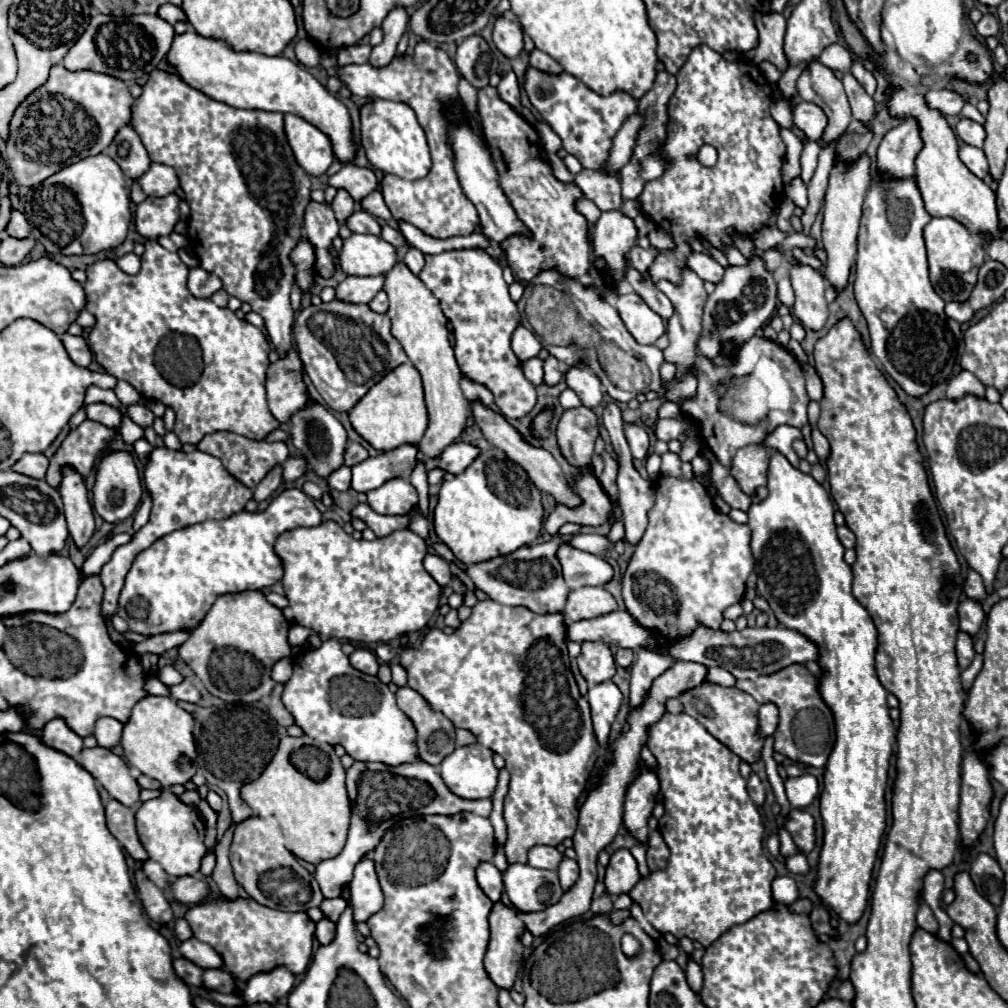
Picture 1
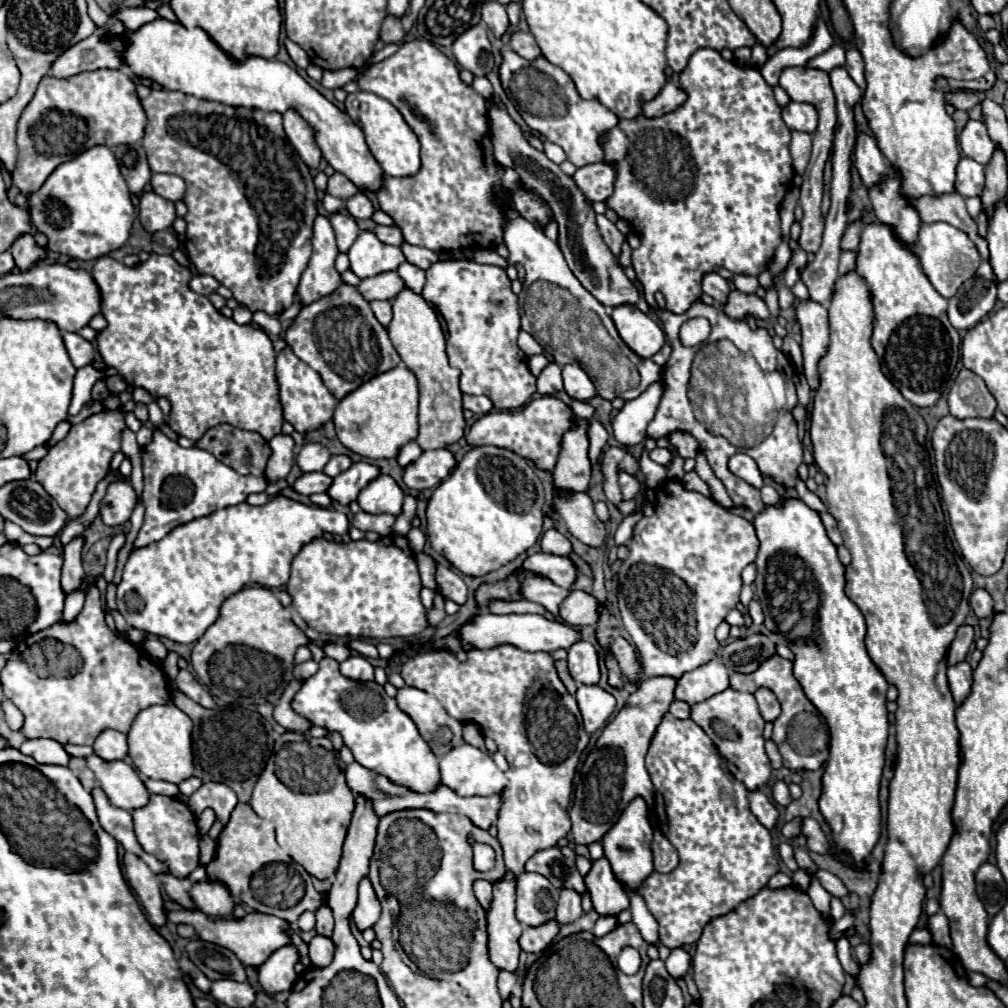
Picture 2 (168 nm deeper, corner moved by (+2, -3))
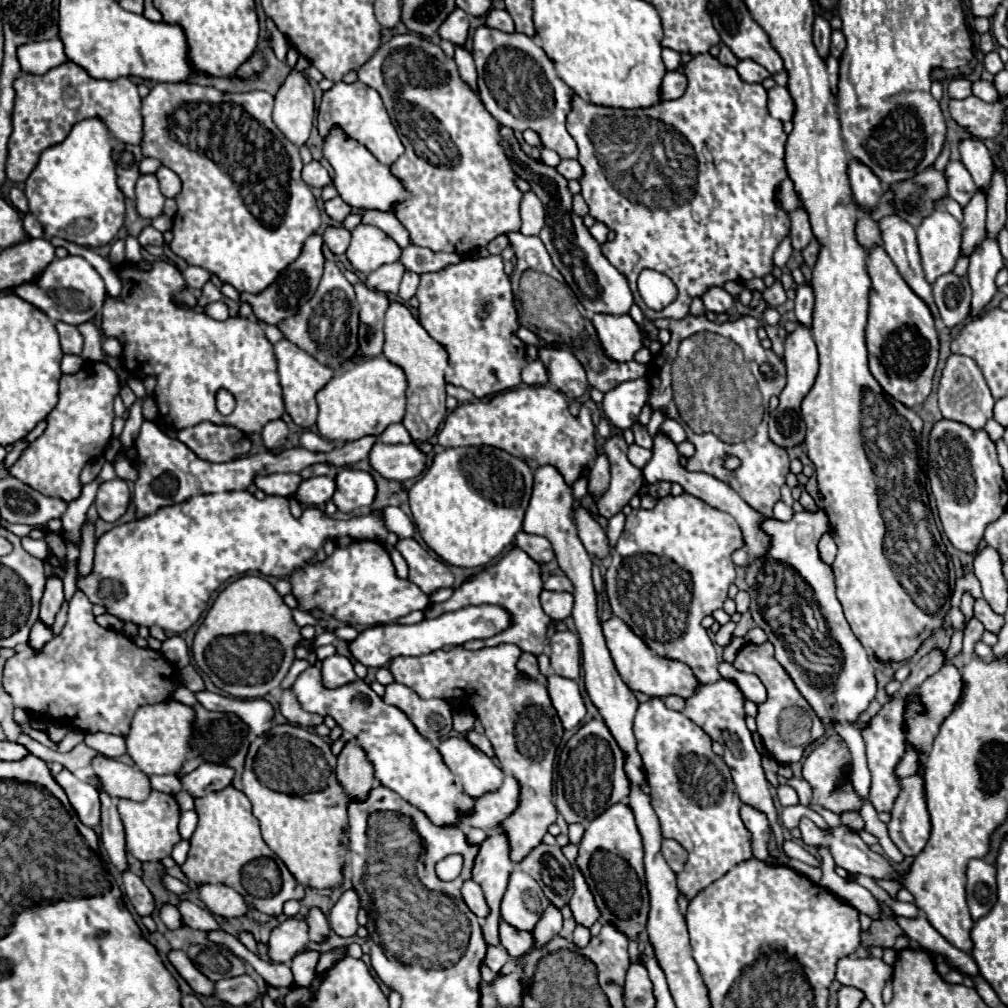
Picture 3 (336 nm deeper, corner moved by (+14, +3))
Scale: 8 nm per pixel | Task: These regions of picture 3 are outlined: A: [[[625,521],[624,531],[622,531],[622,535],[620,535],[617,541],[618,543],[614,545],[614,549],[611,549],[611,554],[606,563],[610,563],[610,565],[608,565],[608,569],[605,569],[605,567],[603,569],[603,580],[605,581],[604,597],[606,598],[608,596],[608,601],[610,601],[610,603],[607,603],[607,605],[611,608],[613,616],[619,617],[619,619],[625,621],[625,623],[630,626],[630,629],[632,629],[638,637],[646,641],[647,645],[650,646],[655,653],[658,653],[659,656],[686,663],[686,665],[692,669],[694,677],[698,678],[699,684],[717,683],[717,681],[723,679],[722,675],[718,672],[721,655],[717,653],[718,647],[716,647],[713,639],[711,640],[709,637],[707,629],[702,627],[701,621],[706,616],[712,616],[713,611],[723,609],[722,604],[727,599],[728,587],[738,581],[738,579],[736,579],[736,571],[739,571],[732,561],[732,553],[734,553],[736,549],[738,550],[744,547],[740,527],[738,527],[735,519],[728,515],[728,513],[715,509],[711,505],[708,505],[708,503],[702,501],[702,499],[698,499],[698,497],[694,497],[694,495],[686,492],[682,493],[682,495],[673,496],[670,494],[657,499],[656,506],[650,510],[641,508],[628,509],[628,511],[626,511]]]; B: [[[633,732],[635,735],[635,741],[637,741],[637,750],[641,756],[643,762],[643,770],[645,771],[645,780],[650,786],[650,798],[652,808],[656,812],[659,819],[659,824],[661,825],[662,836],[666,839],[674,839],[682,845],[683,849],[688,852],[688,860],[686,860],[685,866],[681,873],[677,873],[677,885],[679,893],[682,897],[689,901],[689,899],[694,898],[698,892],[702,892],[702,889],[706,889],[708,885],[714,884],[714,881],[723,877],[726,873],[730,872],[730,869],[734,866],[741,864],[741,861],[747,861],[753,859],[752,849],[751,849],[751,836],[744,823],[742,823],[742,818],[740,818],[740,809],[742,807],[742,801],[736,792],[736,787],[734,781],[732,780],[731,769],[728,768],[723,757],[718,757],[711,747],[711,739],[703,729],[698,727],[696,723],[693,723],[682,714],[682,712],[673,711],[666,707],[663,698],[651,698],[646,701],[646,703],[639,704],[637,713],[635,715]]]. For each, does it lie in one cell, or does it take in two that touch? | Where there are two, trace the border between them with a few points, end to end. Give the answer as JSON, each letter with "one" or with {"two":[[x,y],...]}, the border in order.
{"A":"one","B":"one"}

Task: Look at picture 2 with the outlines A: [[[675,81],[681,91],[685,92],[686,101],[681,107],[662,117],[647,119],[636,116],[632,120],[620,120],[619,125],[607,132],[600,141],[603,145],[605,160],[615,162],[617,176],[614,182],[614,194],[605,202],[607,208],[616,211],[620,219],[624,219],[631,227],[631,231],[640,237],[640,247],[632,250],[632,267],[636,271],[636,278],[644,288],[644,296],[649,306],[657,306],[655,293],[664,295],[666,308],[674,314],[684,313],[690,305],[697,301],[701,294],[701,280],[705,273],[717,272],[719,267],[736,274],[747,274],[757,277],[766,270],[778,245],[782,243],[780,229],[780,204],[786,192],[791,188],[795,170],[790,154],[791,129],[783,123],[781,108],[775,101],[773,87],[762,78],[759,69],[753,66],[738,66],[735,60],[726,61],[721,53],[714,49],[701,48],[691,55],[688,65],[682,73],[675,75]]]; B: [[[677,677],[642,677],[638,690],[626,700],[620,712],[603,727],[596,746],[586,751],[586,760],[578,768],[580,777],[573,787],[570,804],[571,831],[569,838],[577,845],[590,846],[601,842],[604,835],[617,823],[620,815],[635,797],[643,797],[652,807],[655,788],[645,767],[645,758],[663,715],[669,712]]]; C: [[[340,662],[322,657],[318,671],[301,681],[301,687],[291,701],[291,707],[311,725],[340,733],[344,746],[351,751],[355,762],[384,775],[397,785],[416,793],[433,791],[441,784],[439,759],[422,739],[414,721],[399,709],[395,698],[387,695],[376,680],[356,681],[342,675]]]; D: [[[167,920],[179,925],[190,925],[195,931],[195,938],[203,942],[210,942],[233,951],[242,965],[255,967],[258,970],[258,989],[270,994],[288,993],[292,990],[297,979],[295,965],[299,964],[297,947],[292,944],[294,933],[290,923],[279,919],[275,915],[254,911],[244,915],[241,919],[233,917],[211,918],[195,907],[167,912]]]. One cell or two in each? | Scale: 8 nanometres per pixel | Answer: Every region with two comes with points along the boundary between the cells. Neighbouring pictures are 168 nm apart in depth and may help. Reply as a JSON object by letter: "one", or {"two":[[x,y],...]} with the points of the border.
{"A":"one","B":"one","C":"one","D":{"two":[[292,944],[278,948],[257,968]]}}

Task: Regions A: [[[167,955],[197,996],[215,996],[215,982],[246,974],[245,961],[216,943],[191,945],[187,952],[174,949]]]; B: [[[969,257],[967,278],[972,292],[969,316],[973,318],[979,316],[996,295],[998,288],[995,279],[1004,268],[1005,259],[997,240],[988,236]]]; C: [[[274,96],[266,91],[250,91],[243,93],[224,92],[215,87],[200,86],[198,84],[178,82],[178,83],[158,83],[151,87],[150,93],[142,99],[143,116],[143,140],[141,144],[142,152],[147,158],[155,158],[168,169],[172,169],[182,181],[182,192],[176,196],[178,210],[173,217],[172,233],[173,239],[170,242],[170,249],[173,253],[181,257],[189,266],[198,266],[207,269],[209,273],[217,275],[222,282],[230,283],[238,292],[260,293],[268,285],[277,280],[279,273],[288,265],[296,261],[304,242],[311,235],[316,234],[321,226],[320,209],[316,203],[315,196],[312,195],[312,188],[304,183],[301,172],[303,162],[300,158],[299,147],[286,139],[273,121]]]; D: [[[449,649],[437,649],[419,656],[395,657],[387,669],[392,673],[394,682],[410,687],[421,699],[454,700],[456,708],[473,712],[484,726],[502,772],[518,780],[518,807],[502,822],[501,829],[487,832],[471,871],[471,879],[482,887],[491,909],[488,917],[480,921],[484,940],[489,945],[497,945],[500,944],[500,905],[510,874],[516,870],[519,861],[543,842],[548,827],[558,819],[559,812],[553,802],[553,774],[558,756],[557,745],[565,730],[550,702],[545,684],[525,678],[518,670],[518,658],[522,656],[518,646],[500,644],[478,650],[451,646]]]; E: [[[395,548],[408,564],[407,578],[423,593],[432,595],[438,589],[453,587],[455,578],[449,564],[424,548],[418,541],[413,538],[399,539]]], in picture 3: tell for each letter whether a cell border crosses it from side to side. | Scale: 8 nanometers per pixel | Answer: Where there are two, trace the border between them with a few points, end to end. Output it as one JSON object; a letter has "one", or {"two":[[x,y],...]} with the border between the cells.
{"A":{"two":[[187,952],[186,954],[193,964],[214,982]]},"B":"one","C":"one","D":{"two":[[501,828],[508,838],[508,856],[515,865]]},"E":"one"}

